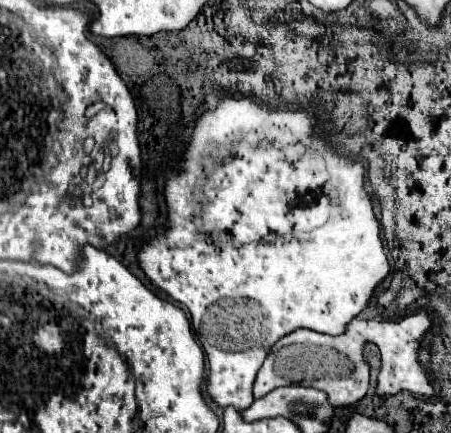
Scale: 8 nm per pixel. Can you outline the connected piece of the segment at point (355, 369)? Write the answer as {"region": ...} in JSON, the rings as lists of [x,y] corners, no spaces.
{"region":[[[424,310],[405,316],[400,321],[378,321],[378,319],[354,319],[346,333],[332,337],[316,333],[310,329],[296,329],[294,333],[282,337],[268,353],[264,365],[260,367],[254,381],[254,399],[268,395],[270,391],[286,385],[314,387],[328,393],[334,407],[350,407],[364,399],[368,393],[370,365],[364,357],[364,345],[372,341],[380,349],[380,371],[376,379],[376,395],[396,395],[400,391],[420,393],[424,397],[434,397],[434,387],[420,367],[418,349],[426,333],[432,329],[433,314]]]}

